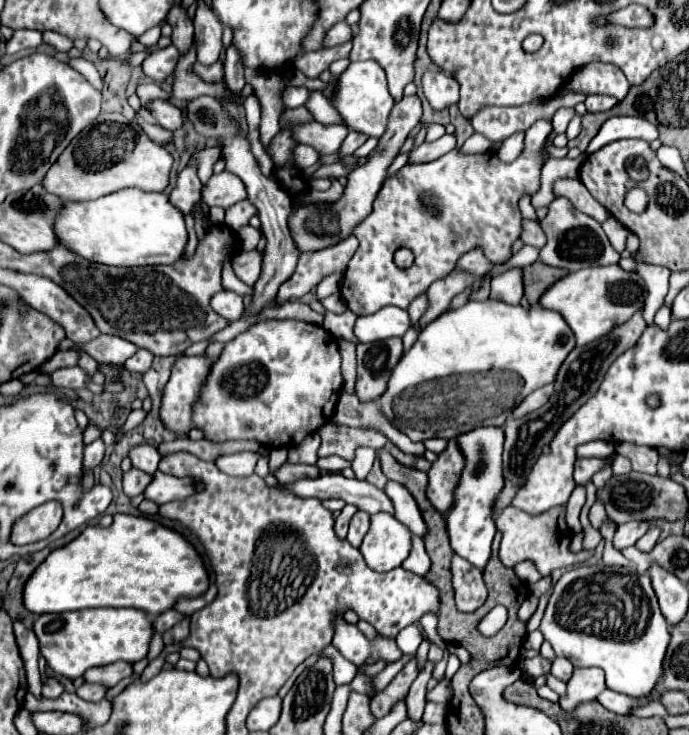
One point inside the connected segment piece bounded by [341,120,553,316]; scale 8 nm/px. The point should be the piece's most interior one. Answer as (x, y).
(440, 210)

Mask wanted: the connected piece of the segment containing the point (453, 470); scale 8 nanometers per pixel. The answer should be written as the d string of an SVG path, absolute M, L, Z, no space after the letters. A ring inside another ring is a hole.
M451 440L447 450L443 454L439 454L437 462L427 472L427 476L429 476L427 496L439 512L449 510L449 504L453 500L453 488L457 484L461 468L463 468L461 450L457 448L455 440Z

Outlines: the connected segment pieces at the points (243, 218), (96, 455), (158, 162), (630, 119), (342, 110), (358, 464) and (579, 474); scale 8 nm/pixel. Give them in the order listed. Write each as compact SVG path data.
M247 198L247 200L241 200L241 202L233 204L233 206L227 210L225 224L229 224L229 228L237 230L237 228L241 228L241 226L247 226L253 216L257 216L257 208L255 208L253 204L249 204L249 198Z
M101 438L94 440L87 448L85 448L85 468L95 468L100 464L105 454L105 445Z
M101 114L91 128L85 128L53 162L43 188L63 202L95 200L121 188L141 188L145 192L163 192L173 166L171 154L151 142L135 122L123 122L121 114Z
M615 116L601 126L599 134L589 144L587 154L593 154L599 148L603 148L605 144L615 142L615 140L641 138L645 142L653 142L653 140L657 140L657 136L659 136L657 128L653 128L653 124L649 124L649 120L641 120L641 116Z
M351 62L339 76L335 76L335 90L331 96L331 106L339 112L343 124L349 130L363 132L373 138L381 138L387 128L387 118L393 104L395 102L387 90L385 72L377 62Z
M359 446L359 448L355 450L355 458L353 458L351 466L353 466L355 476L357 476L359 480L365 480L365 476L371 472L371 466L373 466L375 458L377 458L377 452L375 452L373 448Z
M577 458L575 460L575 482L585 484L591 480L591 476L603 466L605 462L601 458Z

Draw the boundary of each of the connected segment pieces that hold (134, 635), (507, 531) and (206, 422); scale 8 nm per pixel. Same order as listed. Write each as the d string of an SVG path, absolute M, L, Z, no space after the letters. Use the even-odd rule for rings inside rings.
M91 608L91 610L81 610L81 612L63 612L63 614L53 614L53 616L37 616L33 622L33 632L39 640L39 652L47 660L47 666L65 678L79 678L85 674L85 670L95 668L95 666L105 666L117 660L125 662L137 662L147 656L149 650L149 640L153 636L153 622L145 618L143 612L137 610L125 610L125 608Z
M565 506L551 508L551 510L547 510L539 516L531 516L531 518L527 518L527 514L521 510L505 508L497 516L497 530L503 532L503 540L501 540L499 548L499 560L505 566L515 566L517 562L531 560L541 576L547 576L555 568L567 568L567 566L581 564L593 556L593 550L579 552L579 554L571 552L569 544L571 544L573 532L565 522Z
M261 320L247 332L239 334L215 360L203 394L195 404L195 428L205 430L207 440L257 440L267 448L297 446L305 436L317 432L333 418L333 404L339 400L341 356L331 332L323 326L301 320Z

